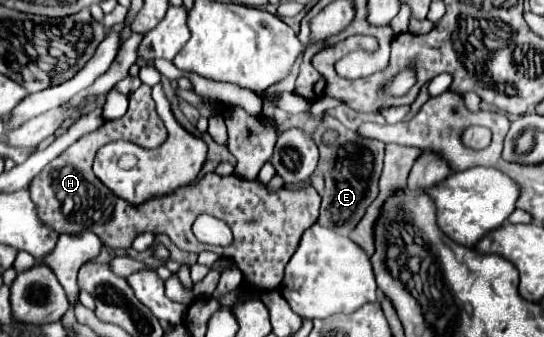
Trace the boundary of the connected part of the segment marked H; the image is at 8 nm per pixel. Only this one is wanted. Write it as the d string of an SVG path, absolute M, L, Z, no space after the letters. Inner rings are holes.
M141 85L135 93L129 95L129 109L121 119L103 123L97 131L83 135L71 147L67 147L57 159L43 167L43 171L29 183L31 199L37 207L37 217L43 225L61 233L81 233L93 231L101 243L109 249L129 249L133 239L143 231L165 233L171 241L187 251L201 253L213 251L219 257L229 257L237 263L241 273L253 281L259 289L279 289L285 273L285 265L295 253L301 235L317 221L321 197L313 187L305 189L289 189L281 187L275 193L269 193L265 185L259 181L243 181L235 175L221 177L217 173L205 173L205 177L197 179L183 189L171 193L171 197L159 197L159 201L147 201L147 205L139 205L139 209L131 209L127 201L113 197L113 193L93 175L91 165L99 147L111 141L133 141L139 147L155 149L165 141L165 127L155 113L155 103L151 101L151 87ZM209 213L217 219L223 219L235 239L229 247L211 247L203 245L195 239L191 225L197 215Z

